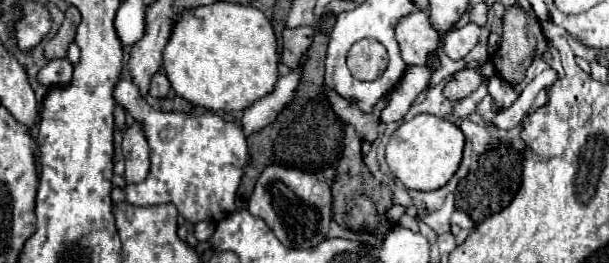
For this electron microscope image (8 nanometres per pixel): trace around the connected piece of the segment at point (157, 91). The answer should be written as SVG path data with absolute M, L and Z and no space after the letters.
M153 77L151 79L151 97L155 97L155 99L167 97L169 89L171 89L171 83L167 77Z

